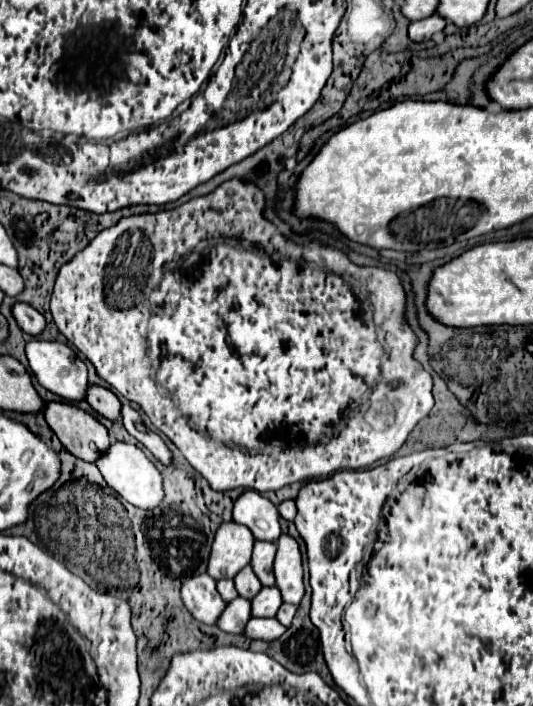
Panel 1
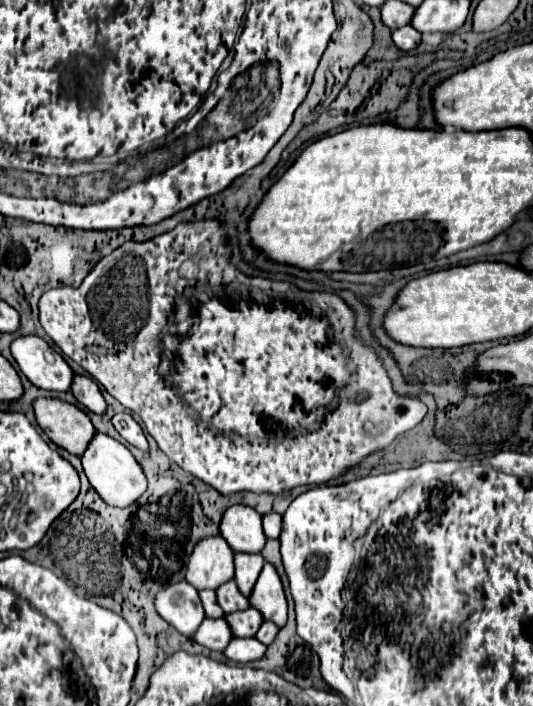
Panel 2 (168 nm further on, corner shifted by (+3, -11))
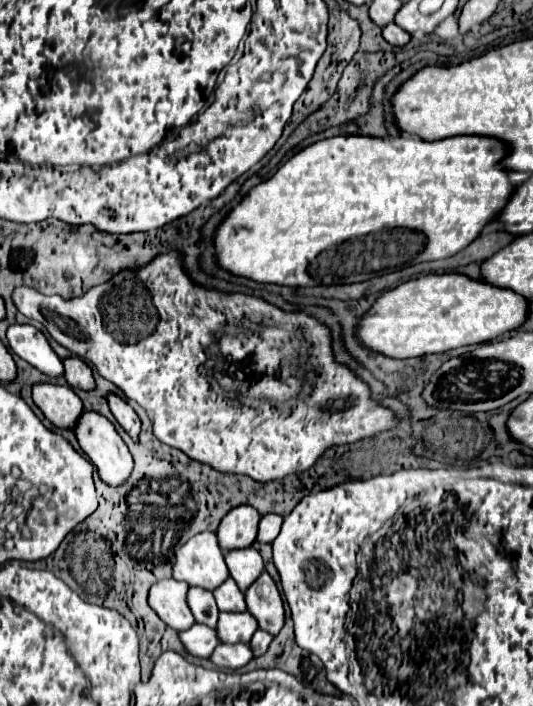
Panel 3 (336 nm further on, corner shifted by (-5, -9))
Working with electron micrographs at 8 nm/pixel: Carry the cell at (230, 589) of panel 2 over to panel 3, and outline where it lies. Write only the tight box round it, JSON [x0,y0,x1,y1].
[213,578,245,612]

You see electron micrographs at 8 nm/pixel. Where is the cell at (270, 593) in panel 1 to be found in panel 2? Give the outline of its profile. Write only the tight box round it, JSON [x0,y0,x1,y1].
[225,608,263,636]

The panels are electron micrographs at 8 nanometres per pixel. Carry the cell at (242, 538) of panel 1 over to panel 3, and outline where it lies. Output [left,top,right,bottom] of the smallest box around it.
[173,532,229,590]

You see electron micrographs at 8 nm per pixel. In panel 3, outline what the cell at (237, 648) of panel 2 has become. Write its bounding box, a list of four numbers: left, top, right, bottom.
[209,644,253,670]

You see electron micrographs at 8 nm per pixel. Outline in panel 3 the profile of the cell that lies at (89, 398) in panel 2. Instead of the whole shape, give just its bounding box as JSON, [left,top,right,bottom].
[63,356,95,390]

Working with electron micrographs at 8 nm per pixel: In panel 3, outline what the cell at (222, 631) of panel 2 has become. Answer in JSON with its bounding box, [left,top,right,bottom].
[179,624,219,658]

